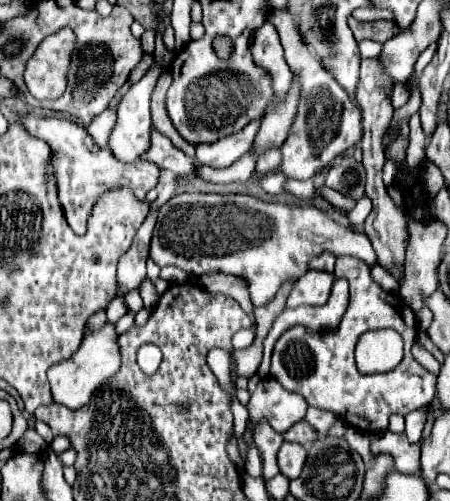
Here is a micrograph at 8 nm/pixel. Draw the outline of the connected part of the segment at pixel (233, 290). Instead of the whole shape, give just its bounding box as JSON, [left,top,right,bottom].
[199,273,253,315]

